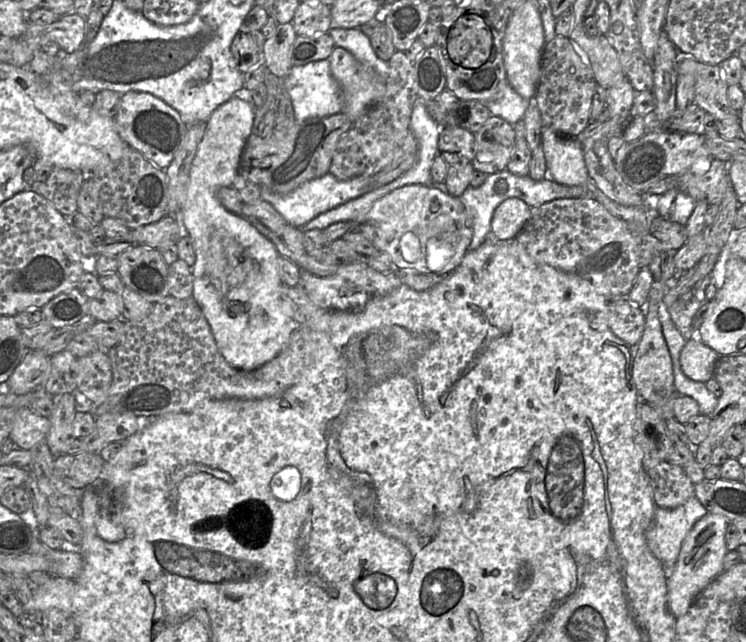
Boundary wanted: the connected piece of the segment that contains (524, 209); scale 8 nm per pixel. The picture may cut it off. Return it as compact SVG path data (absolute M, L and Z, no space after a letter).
M519 198L504 200L493 213L491 237L502 241L515 238L530 218L531 209Z

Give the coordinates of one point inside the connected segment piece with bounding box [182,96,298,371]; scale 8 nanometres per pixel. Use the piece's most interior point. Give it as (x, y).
(237, 285)

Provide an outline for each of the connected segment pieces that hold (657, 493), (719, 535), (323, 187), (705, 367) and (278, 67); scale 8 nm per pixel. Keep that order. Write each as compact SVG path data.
M646 460L644 470L657 507L674 509L695 496L694 484L683 467L666 460Z
M708 512L686 536L677 562L667 578L667 602L676 618L684 615L697 596L723 572L723 560L728 552L725 541L728 522L724 516Z
M327 173L324 176L302 184L287 195L276 194L267 187L261 187L261 197L264 201L270 203L283 216L287 223L302 228L319 214L372 191L370 190L371 179L368 176L373 175L360 175L343 181Z
M689 339L680 353L684 374L692 380L706 382L715 375L720 355L702 341Z
M290 22L278 24L274 34L265 41L262 62L279 78L287 76L292 67L290 50L297 36Z

